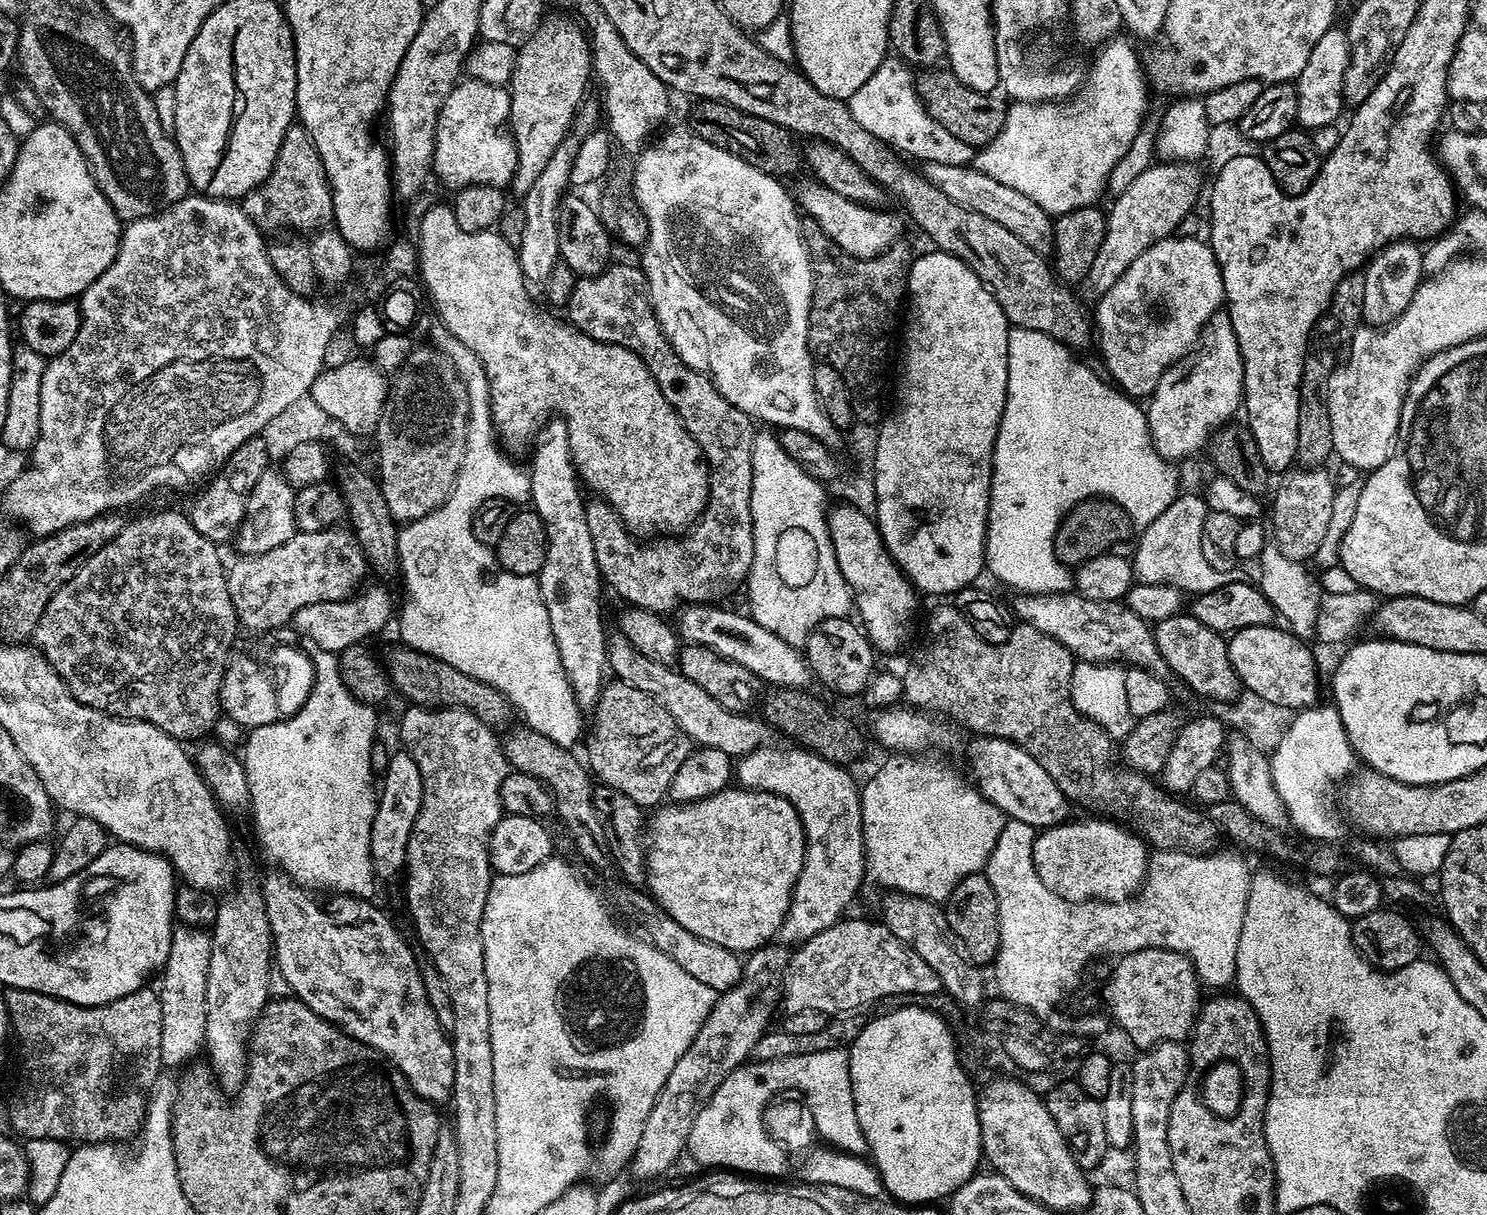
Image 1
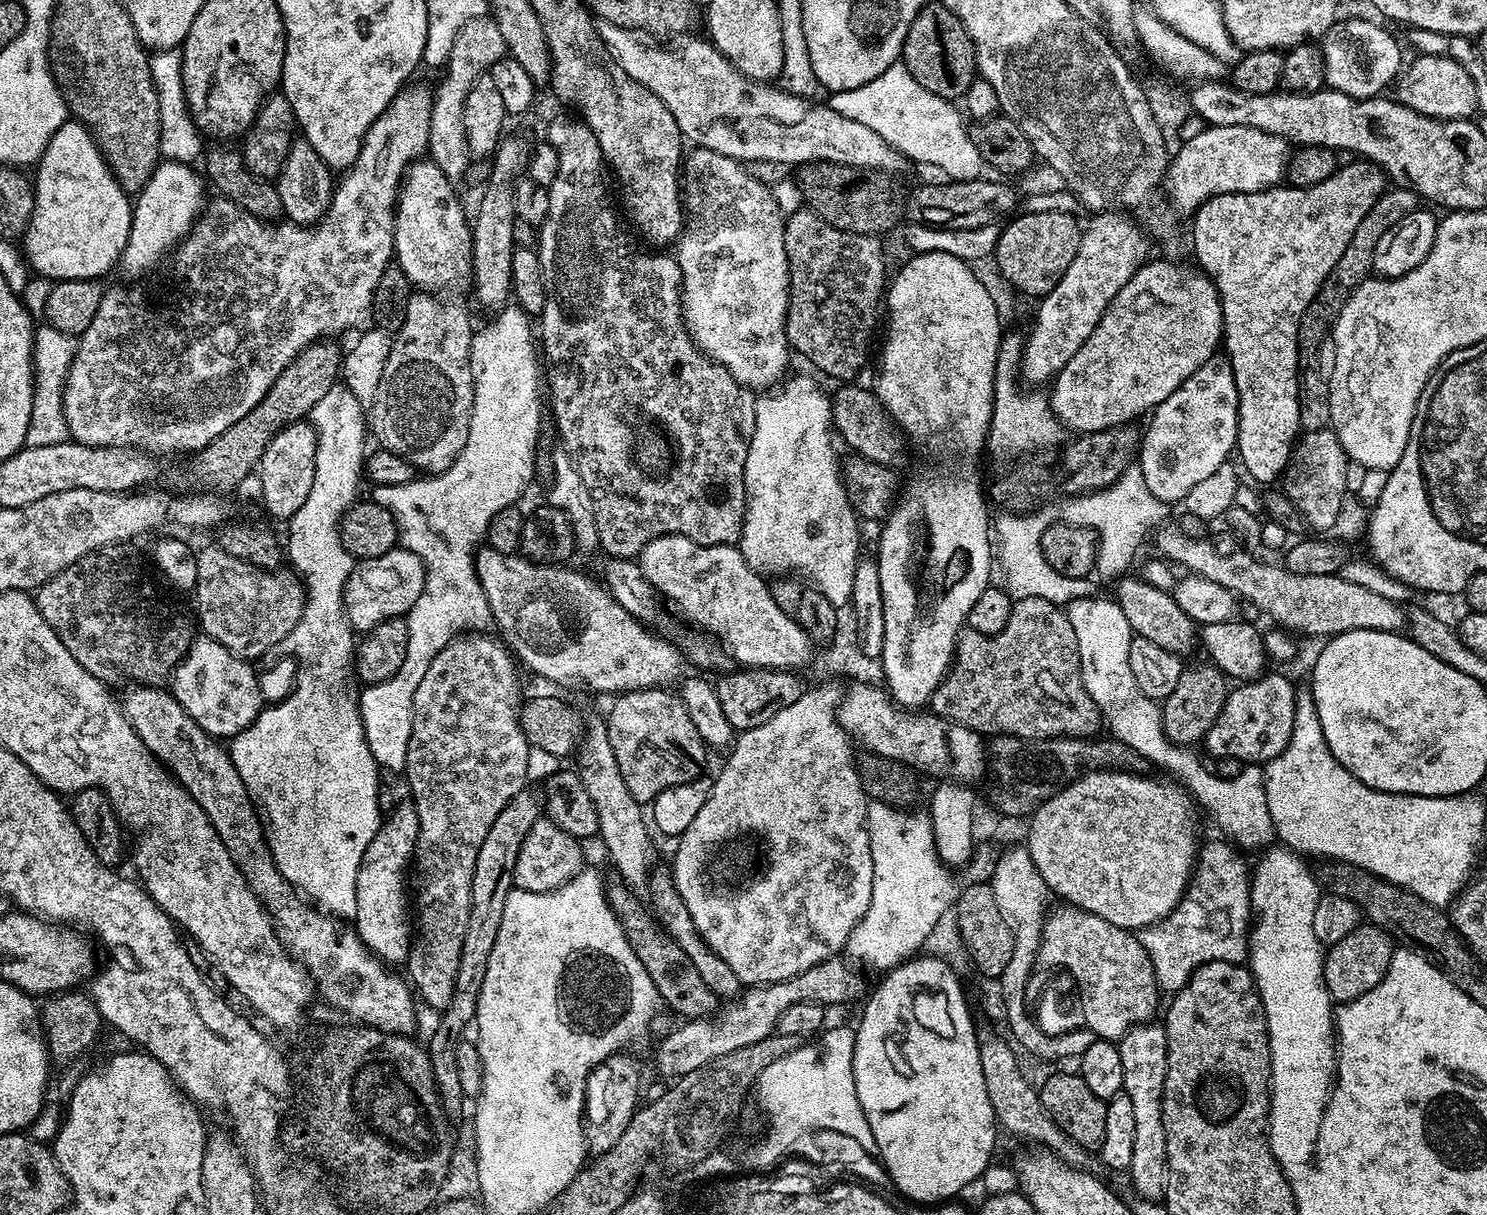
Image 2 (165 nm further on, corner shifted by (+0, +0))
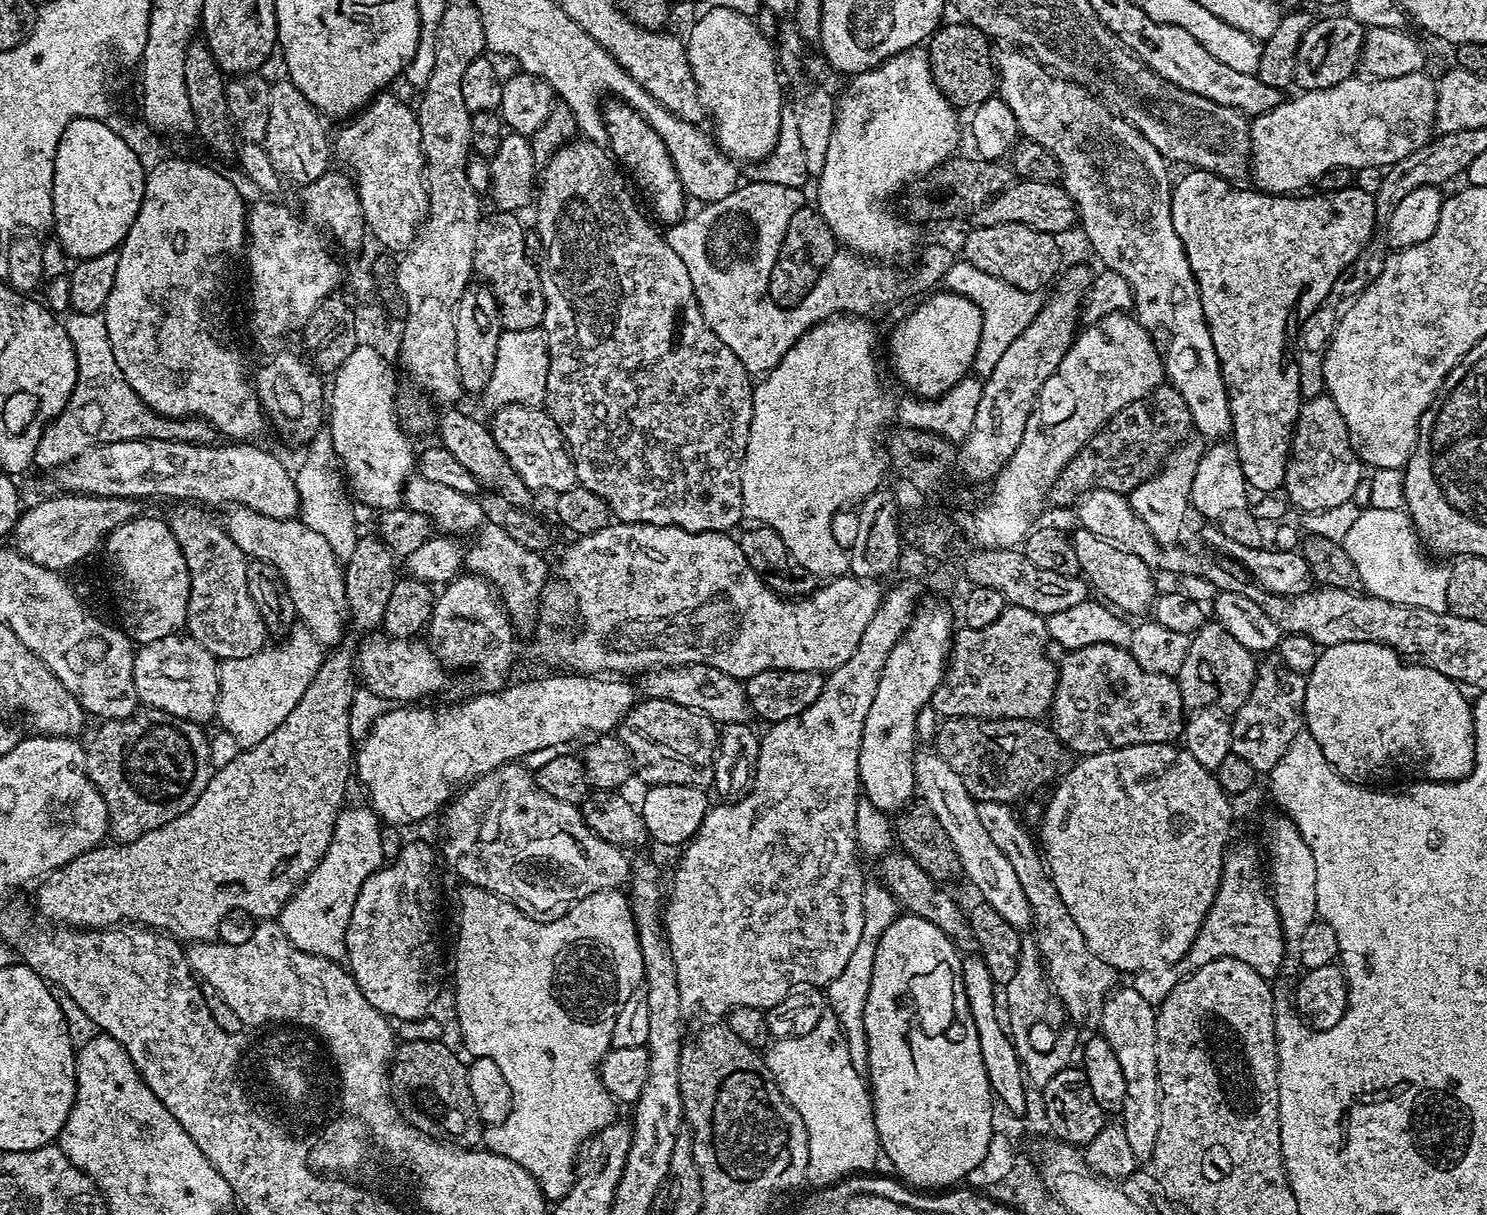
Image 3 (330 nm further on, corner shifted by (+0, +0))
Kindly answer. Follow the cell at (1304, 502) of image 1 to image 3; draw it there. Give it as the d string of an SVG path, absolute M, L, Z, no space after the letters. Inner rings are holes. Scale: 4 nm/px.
M1331 396L1304 400L1292 429L1292 451L1283 487L1291 507L1301 508L1300 512L1305 514L1329 510L1353 499L1362 477L1360 468L1362 461L1352 449L1346 422L1342 422L1342 414L1338 414Z

